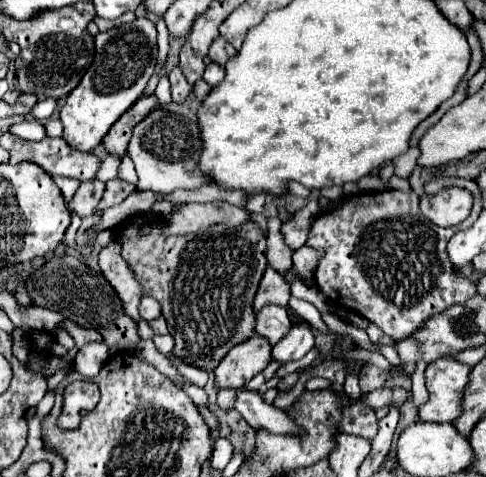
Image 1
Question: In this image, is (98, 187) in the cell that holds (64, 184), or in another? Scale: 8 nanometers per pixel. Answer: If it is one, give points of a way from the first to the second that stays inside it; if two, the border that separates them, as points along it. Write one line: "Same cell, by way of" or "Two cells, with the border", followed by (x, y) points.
Two cells, with the border (67, 201), (70, 201), (74, 197), (74, 194), (76, 194), (76, 190), (78, 190), (81, 183)

